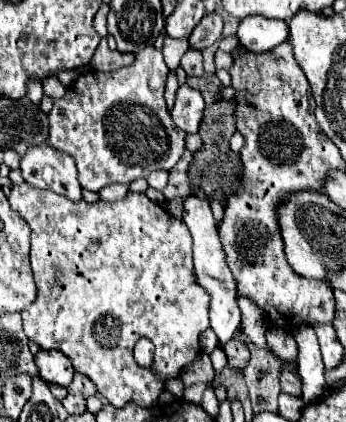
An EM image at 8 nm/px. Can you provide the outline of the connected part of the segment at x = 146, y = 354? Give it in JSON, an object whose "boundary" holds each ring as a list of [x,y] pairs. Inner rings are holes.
{"boundary":[[[142,337],[136,347],[134,347],[134,359],[138,365],[142,367],[150,367],[152,365],[152,355],[154,355],[154,345],[150,339]]]}

